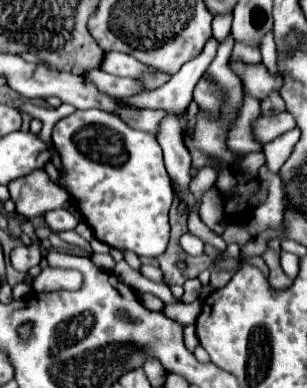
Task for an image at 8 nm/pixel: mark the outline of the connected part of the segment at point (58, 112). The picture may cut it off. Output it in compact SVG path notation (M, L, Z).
M32 103L28 105L22 105L22 111L26 111L32 117L39 119L42 124L42 130L39 133L39 137L45 142L48 143L50 151L52 151L52 163L58 170L63 170L61 163L60 155L55 149L55 146L51 140L51 134L55 124L61 119L64 118L64 115L70 115L76 111L72 105L62 104L58 108L45 108L45 107L36 107Z

